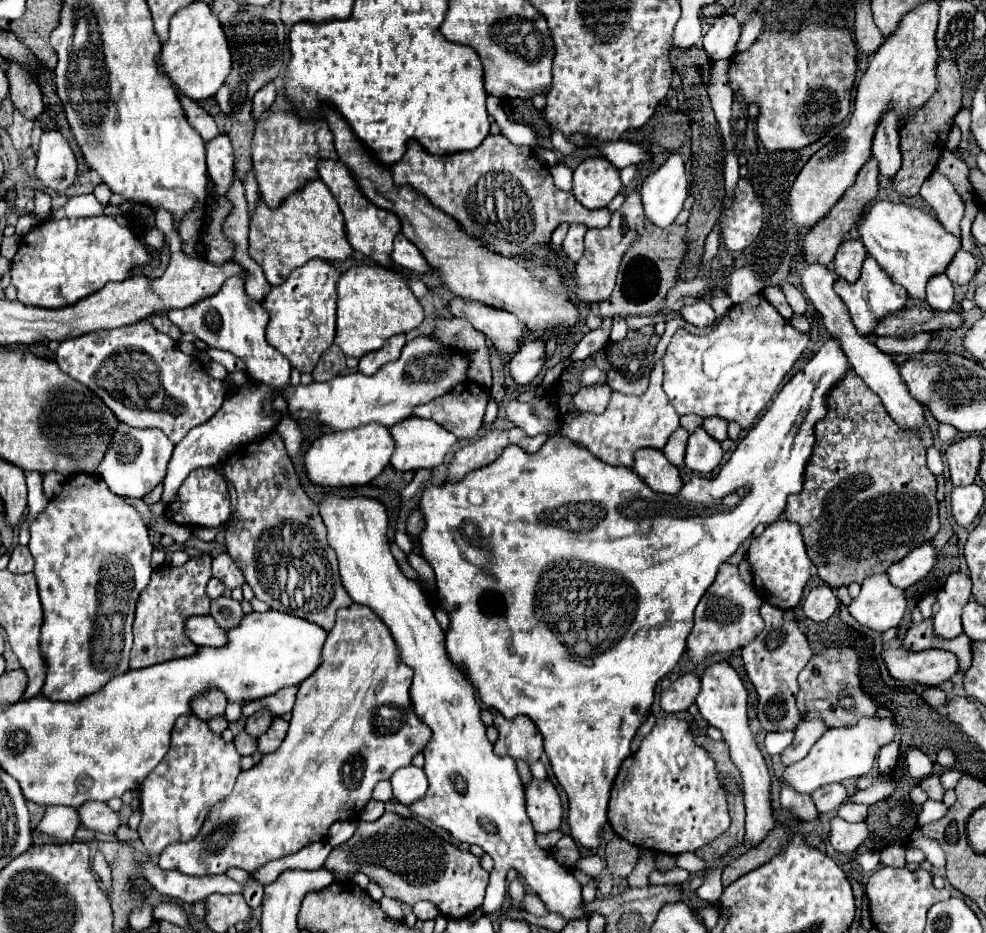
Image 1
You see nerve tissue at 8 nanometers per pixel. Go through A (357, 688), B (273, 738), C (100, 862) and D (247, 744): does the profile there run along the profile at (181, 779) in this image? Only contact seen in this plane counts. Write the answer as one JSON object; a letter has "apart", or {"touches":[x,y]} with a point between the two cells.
{"A":{"touches":[204,821]},"B":"apart","C":"apart","D":{"touches":[237,749]}}

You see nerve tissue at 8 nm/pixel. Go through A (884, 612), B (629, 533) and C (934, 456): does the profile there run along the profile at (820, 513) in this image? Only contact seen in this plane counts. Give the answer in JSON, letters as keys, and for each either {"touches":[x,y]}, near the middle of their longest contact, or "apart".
{"A":{"touches":[872,574]},"B":{"touches":[814,441]},"C":{"touches":[927,464]}}

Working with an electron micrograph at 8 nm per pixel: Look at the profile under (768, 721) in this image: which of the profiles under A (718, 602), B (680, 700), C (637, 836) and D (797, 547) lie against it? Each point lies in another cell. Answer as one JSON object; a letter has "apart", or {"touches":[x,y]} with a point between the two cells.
{"A":{"touches":[761,630]},"B":"apart","C":"apart","D":{"touches":[774,605]}}

